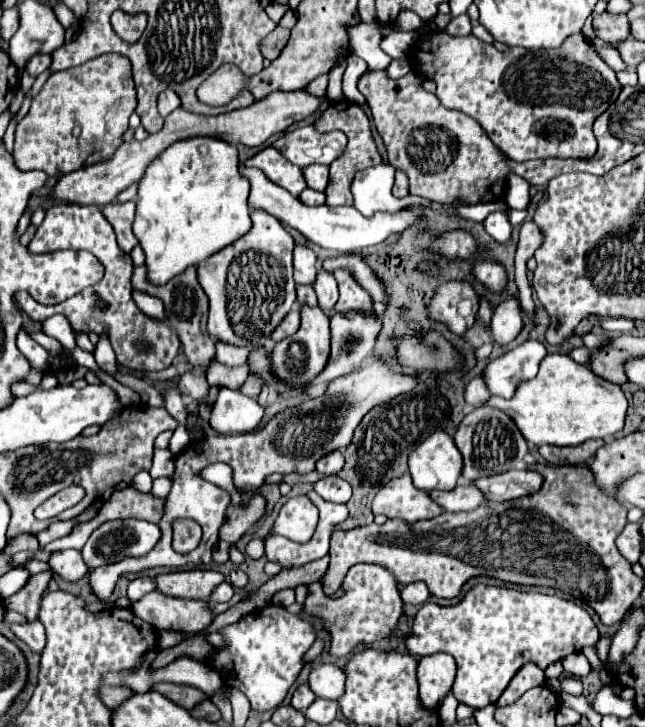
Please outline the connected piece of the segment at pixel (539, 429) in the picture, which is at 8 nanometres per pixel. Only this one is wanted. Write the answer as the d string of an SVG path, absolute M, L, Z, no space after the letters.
M547 354L539 364L539 374L527 382L521 382L511 400L491 398L491 406L505 410L521 430L523 438L535 446L553 444L553 446L577 446L591 438L609 438L623 428L627 414L627 398L621 386L597 376L589 366L577 364L569 354Z

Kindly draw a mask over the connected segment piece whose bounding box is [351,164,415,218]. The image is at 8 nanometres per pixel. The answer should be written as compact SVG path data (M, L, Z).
M389 164L361 170L351 184L353 206L363 216L369 218L375 212L393 214L395 210L415 204L415 200L399 200L391 194L393 176L395 176L395 168L391 168Z

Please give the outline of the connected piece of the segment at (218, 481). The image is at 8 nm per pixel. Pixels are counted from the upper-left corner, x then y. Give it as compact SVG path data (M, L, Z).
M217 462L217 464L211 464L209 468L203 468L201 470L201 478L213 482L215 486L227 490L231 494L231 502L241 502L241 494L239 490L233 486L233 476L231 476L231 468L223 462Z

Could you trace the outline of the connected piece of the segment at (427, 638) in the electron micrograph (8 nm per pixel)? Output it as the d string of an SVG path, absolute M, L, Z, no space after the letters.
M475 584L471 590L463 596L461 602L453 606L439 606L435 602L425 602L419 612L415 614L413 626L411 626L411 636L403 638L405 648L413 656L431 656L437 652L447 652L455 658L457 662L457 678L455 678L455 698L461 704L473 706L473 708L483 708L487 704L495 704L513 674L529 660L537 662L543 670L557 662L563 660L565 656L573 652L581 652L583 646L587 644L597 644L599 632L595 628L595 622L591 616L577 606L571 600L559 598L559 596L549 596L541 594L535 590L517 590L513 586L495 586L495 584Z

